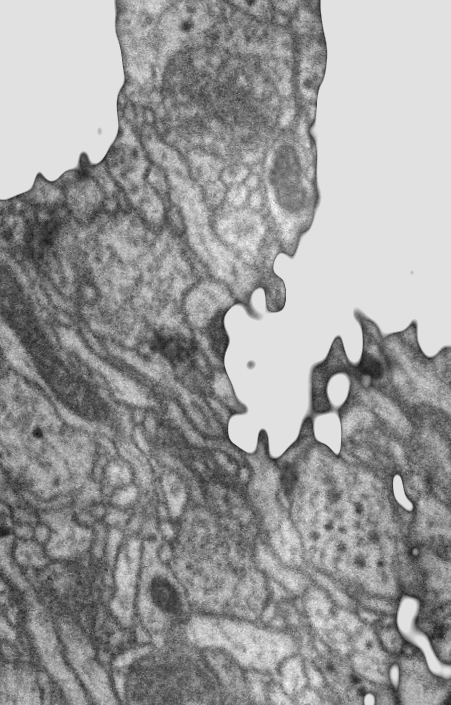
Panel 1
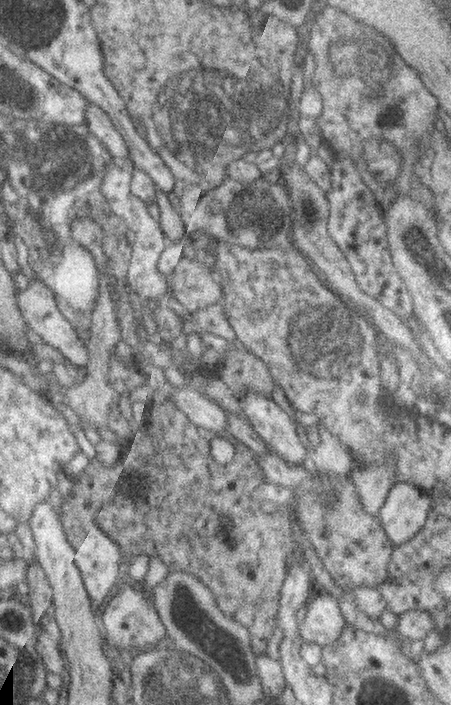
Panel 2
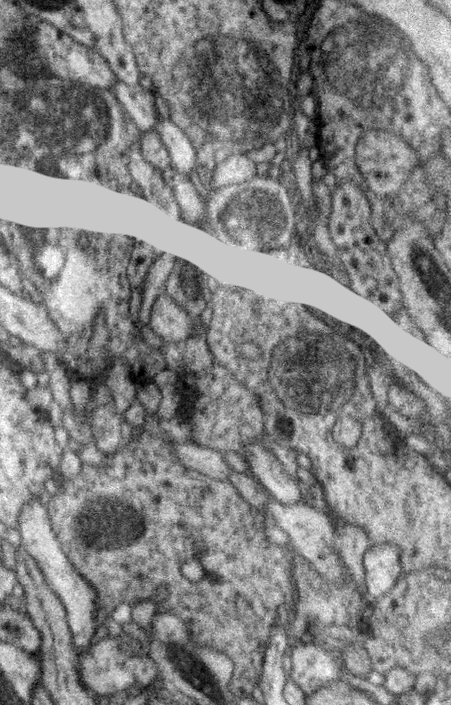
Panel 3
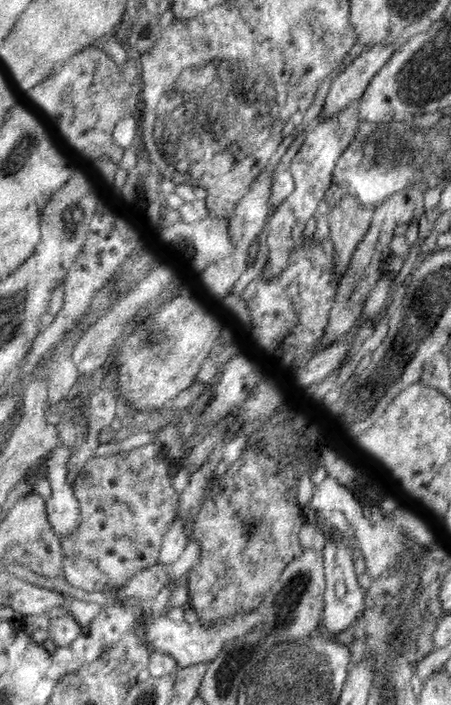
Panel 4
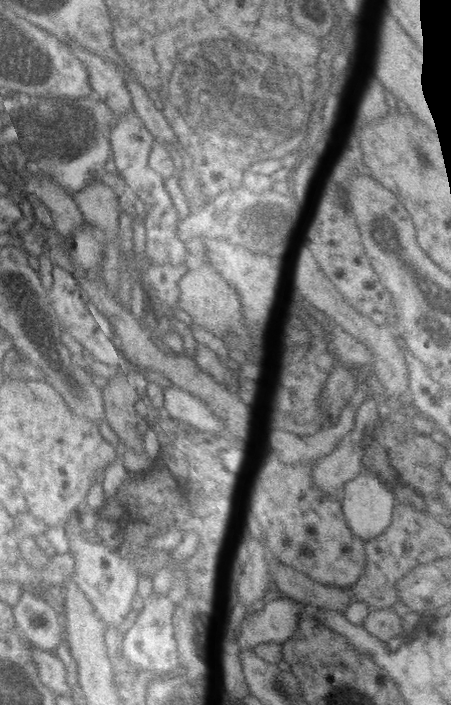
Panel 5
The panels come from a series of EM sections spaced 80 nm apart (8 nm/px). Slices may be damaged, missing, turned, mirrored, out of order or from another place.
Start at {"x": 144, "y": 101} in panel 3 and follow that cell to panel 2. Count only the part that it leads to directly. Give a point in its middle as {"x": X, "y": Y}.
{"x": 98, "y": 122}

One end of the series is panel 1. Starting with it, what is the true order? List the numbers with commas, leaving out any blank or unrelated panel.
1, 4, 5, 2, 3

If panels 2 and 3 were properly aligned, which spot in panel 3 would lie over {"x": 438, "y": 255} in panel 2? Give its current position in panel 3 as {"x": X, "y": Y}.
{"x": 435, "y": 262}

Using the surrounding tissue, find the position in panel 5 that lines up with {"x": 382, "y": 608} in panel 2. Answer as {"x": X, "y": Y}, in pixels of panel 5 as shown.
{"x": 353, "y": 608}

